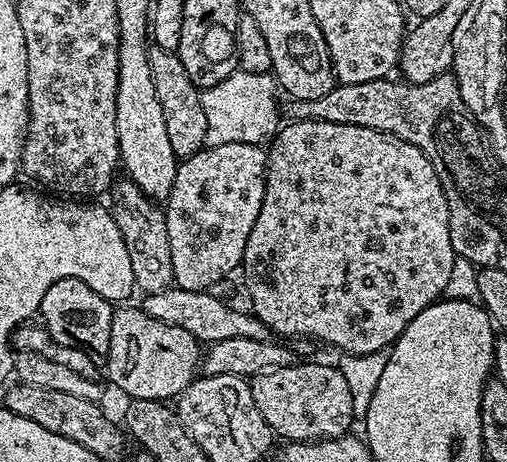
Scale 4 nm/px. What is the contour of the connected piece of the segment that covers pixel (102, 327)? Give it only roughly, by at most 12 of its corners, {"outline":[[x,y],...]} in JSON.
{"outline":[[55,280],[39,318],[104,367],[114,307],[83,280]]}

